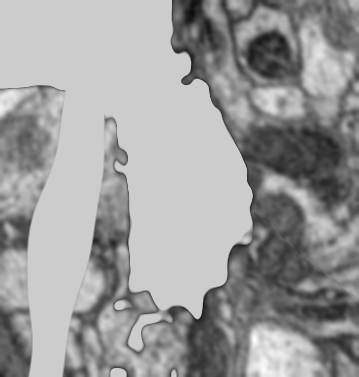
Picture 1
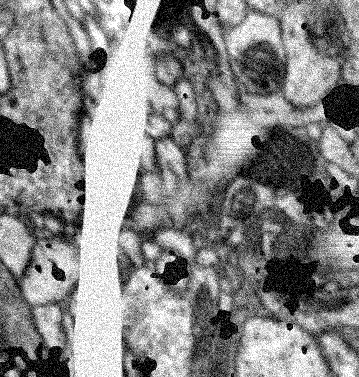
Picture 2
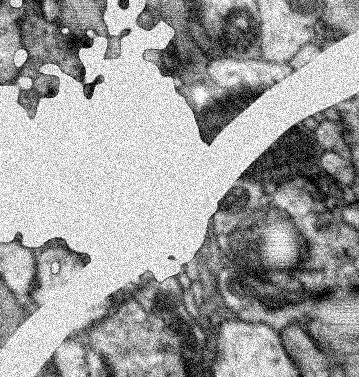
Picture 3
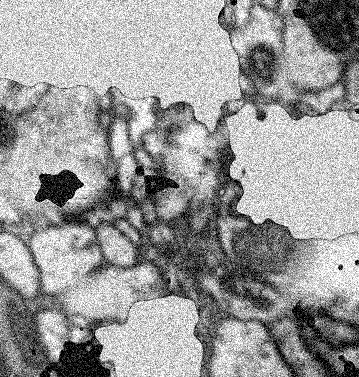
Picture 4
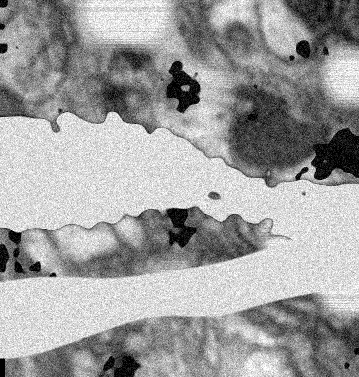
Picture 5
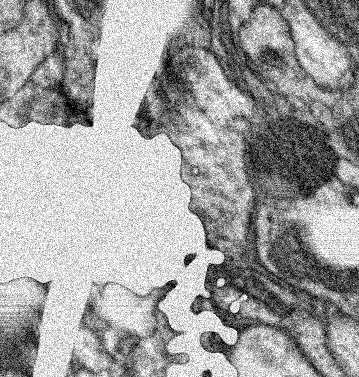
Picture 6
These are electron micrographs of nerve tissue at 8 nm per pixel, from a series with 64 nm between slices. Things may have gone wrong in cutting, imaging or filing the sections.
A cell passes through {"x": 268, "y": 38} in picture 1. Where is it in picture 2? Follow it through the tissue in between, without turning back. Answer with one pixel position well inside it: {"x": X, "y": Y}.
{"x": 258, "y": 59}

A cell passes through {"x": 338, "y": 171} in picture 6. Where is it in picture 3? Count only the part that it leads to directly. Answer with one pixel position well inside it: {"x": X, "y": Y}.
{"x": 336, "y": 166}

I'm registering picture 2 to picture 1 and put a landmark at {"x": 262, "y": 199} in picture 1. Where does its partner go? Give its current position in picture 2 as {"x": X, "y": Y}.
{"x": 260, "y": 210}

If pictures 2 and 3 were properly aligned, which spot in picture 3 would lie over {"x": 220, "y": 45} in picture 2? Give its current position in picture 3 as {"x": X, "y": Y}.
{"x": 198, "y": 9}

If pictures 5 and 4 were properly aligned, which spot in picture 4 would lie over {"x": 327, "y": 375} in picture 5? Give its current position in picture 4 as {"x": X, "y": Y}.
{"x": 304, "y": 356}

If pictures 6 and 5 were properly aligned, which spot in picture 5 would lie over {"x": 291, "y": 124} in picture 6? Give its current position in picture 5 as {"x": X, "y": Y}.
{"x": 247, "y": 92}

